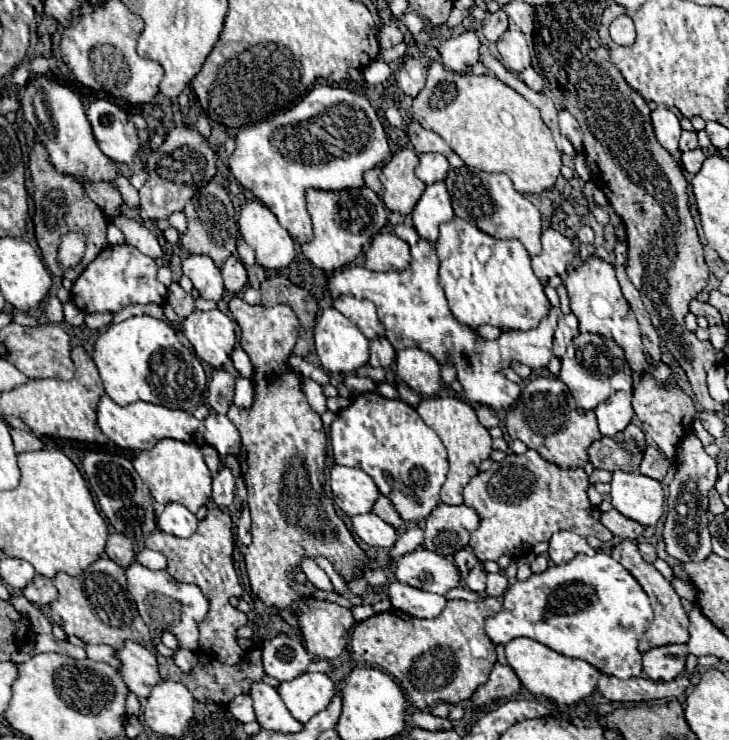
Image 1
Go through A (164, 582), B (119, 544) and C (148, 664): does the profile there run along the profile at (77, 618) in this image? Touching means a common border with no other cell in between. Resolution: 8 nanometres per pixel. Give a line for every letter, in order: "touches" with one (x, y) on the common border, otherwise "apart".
A: touches (135, 603)
B: touches (115, 561)
C: touches (133, 641)

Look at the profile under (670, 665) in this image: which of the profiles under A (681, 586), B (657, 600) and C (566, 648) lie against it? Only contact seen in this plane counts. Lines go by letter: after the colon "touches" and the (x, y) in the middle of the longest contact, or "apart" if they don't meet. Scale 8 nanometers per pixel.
A: apart
B: touches (664, 645)
C: touches (641, 664)

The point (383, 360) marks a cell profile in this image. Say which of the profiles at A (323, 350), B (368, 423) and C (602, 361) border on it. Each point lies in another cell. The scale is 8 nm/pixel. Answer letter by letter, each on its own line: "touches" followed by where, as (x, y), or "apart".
A: touches (369, 351)
B: apart
C: apart

